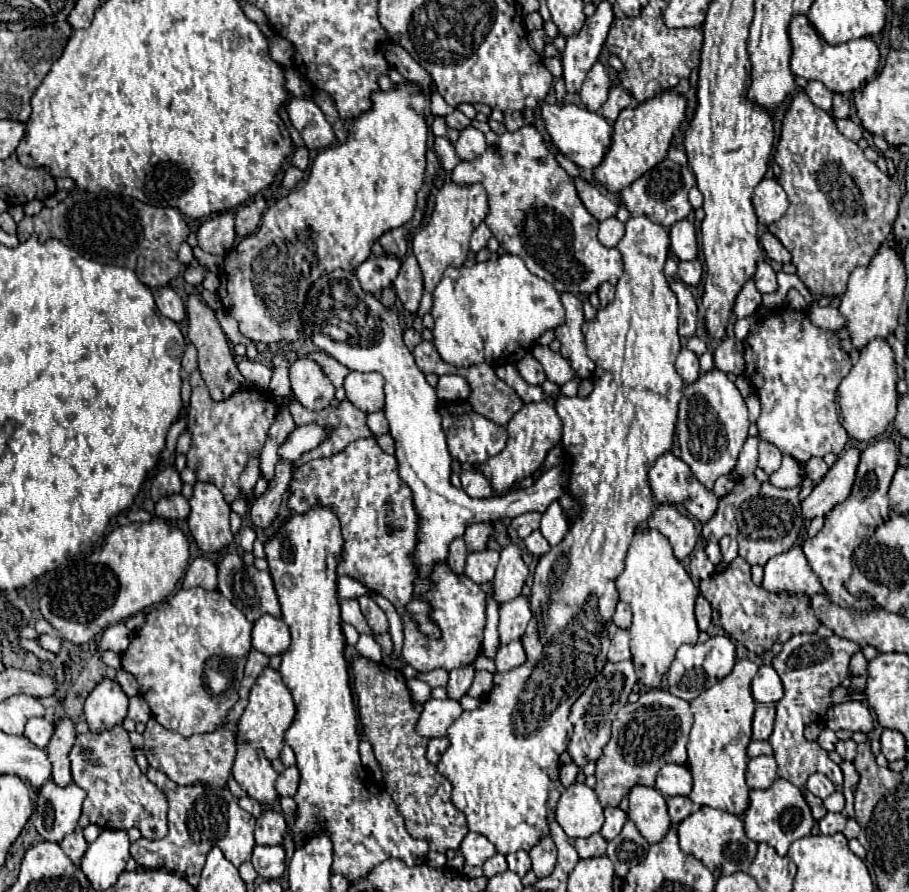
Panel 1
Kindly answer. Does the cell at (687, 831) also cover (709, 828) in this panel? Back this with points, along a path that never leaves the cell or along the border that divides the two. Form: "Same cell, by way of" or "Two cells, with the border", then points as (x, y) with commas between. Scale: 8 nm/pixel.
Same cell, by way of (698, 819)

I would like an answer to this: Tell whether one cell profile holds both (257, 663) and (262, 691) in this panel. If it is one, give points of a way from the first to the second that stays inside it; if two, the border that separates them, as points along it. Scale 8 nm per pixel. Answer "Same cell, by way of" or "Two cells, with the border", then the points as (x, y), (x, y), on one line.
Two cells, with the border (237, 744), (237, 722), (246, 708), (250, 689), (254, 686), (256, 679), (262, 674), (262, 671), (269, 666)

